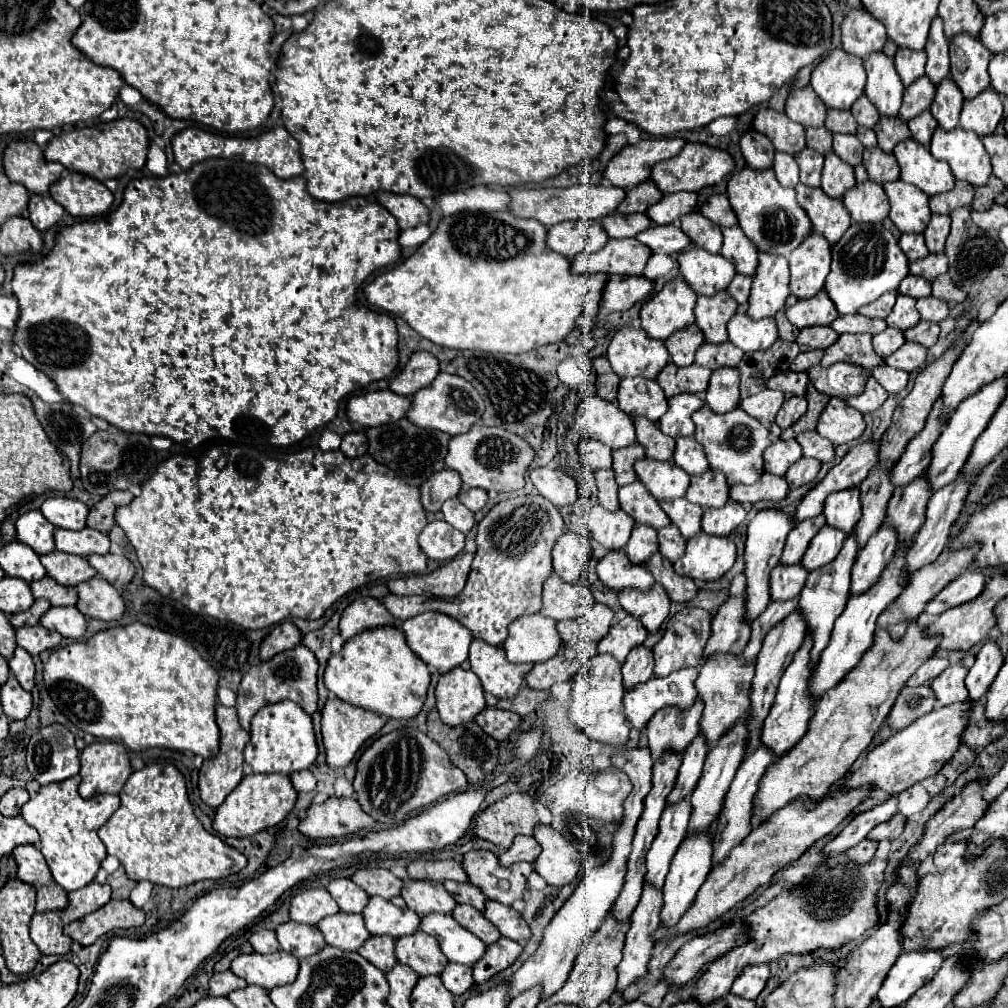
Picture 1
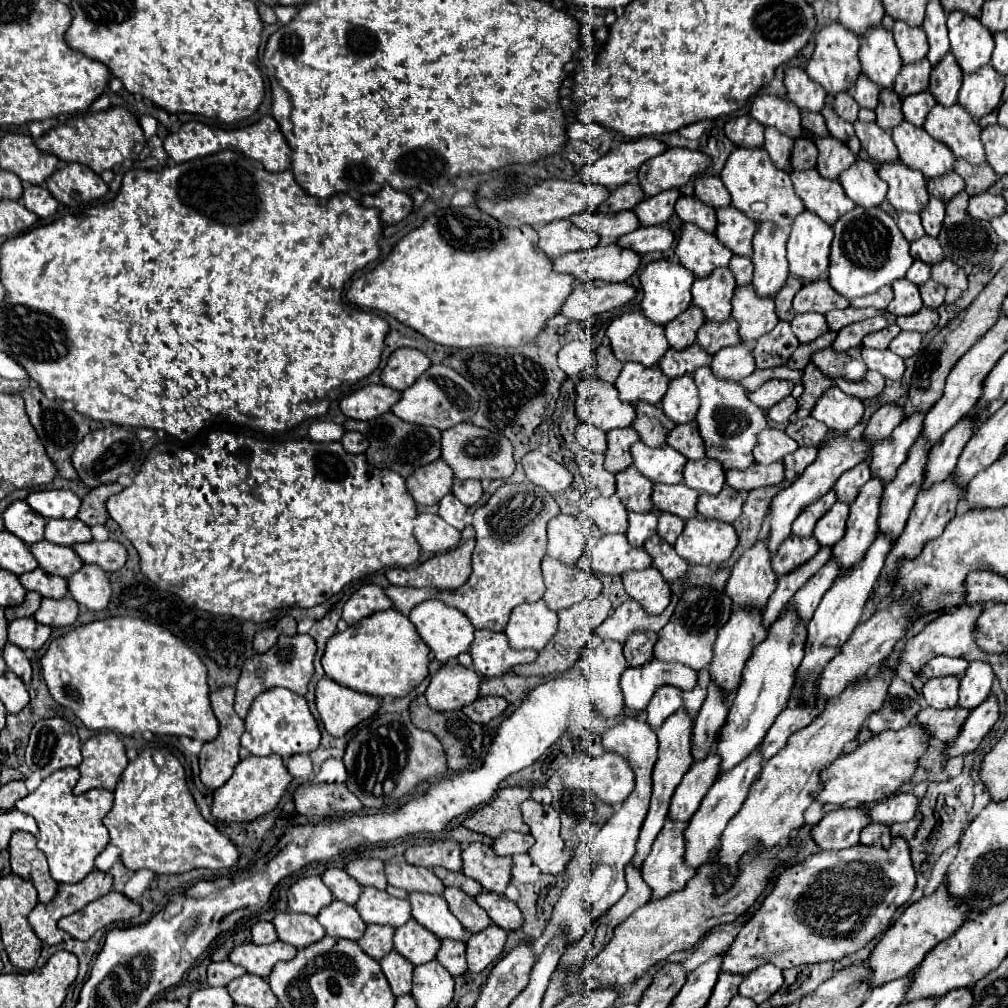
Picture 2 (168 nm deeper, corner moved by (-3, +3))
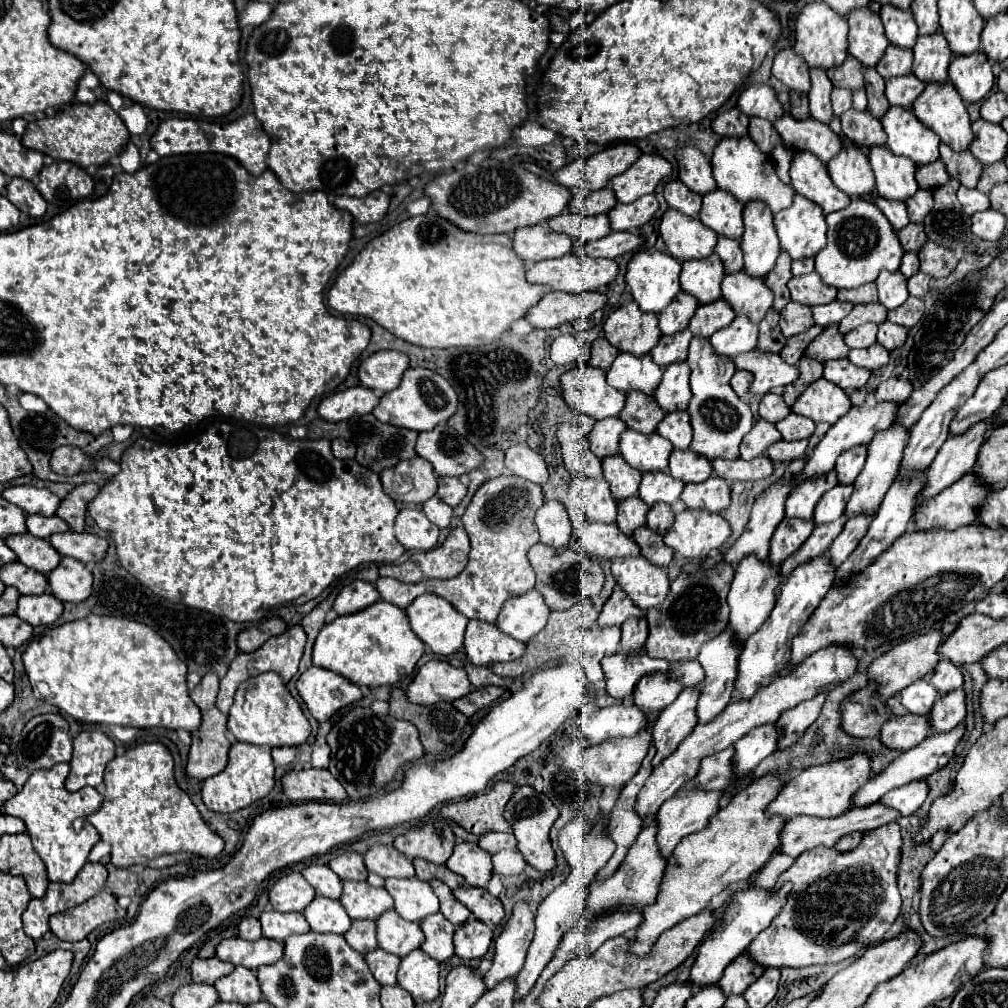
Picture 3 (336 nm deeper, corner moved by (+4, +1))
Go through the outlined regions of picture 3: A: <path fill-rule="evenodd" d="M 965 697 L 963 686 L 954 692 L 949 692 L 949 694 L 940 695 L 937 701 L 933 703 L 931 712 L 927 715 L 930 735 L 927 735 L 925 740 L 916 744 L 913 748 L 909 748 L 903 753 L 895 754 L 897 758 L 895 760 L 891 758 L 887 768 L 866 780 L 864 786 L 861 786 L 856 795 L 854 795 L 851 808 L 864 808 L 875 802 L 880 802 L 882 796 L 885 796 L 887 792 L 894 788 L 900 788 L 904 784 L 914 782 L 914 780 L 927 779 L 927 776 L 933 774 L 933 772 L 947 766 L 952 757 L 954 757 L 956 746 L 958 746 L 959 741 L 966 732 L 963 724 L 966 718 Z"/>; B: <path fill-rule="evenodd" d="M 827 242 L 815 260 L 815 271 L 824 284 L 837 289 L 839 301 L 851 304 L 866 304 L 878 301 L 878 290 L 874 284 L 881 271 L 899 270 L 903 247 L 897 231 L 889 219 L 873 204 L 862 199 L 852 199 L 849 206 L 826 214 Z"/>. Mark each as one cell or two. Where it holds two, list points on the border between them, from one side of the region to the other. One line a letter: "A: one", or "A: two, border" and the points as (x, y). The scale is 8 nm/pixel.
A: two, border (962, 723), (949, 731), (930, 735)
B: two, border (873, 282), (870, 281), (852, 288), (837, 289)

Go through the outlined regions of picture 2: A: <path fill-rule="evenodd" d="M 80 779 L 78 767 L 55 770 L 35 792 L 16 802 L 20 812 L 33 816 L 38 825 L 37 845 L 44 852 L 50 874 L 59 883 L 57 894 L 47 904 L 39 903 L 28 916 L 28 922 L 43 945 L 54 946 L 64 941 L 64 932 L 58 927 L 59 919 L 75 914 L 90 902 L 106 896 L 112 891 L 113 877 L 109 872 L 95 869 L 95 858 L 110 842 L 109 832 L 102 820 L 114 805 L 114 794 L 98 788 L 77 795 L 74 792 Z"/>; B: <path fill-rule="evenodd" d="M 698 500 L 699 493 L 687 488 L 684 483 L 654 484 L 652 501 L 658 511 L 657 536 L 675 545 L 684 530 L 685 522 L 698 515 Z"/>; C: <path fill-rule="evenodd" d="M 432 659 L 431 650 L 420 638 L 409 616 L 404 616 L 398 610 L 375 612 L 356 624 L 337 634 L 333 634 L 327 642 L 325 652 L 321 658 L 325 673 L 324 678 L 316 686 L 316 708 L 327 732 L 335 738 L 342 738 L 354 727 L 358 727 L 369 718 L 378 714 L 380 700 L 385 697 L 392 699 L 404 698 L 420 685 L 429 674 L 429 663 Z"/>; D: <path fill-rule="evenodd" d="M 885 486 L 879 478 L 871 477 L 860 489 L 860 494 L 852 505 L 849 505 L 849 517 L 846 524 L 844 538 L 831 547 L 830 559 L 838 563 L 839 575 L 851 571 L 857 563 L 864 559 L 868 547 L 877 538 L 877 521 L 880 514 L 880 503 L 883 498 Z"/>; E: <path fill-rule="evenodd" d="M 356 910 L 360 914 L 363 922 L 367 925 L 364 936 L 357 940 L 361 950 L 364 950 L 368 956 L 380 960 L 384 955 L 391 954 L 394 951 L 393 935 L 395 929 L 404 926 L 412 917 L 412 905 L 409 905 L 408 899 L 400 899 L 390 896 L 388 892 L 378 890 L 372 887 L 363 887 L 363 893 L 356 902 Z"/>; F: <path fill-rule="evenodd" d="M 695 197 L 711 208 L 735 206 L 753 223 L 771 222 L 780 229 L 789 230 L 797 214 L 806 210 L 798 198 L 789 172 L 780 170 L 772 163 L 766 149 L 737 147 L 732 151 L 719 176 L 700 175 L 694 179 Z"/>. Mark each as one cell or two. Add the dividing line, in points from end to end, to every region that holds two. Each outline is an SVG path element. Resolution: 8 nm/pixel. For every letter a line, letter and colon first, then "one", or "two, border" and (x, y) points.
A: two, border (95, 869), (92, 869), (75, 883), (59, 883)
B: two, border (658, 512), (660, 510), (668, 511), (677, 515), (684, 523)
C: two, border (326, 677), (330, 677), (348, 688), (374, 695), (379, 700)
D: one
E: two, border (367, 925), (370, 923), (380, 923), (392, 925), (395, 928)
F: two, border (719, 176), (730, 196), (731, 204)

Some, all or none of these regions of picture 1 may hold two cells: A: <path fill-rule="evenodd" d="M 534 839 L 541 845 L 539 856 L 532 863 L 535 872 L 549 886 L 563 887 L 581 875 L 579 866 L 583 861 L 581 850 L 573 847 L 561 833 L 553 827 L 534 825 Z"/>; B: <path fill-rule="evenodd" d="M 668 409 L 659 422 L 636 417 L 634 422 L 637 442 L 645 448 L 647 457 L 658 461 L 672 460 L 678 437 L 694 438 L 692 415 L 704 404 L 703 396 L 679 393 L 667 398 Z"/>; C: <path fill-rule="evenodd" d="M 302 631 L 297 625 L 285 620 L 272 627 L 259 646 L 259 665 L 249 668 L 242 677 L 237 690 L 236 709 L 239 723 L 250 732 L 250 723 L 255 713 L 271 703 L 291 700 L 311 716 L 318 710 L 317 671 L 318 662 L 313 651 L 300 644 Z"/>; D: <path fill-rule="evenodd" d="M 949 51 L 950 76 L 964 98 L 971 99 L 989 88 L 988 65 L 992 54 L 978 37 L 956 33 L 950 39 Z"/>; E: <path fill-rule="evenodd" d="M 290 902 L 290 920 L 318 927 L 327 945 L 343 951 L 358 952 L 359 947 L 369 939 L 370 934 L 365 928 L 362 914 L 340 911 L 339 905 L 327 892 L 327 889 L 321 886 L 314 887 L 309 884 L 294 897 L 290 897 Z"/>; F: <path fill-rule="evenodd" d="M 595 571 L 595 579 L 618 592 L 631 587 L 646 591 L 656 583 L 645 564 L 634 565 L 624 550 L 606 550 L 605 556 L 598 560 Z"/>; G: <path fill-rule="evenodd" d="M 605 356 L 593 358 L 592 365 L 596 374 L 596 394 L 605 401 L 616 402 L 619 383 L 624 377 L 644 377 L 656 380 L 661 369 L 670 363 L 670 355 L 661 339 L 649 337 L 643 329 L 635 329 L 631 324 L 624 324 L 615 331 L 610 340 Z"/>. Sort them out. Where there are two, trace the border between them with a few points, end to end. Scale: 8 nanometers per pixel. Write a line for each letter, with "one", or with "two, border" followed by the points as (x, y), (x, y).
A: one
B: two, border (658, 422), (659, 428), (675, 440)
C: two, border (299, 644), (281, 650), (261, 662)
D: one
E: two, border (339, 911), (325, 916), (316, 926)
F: one
G: two, border (605, 355), (612, 370), (621, 377)

